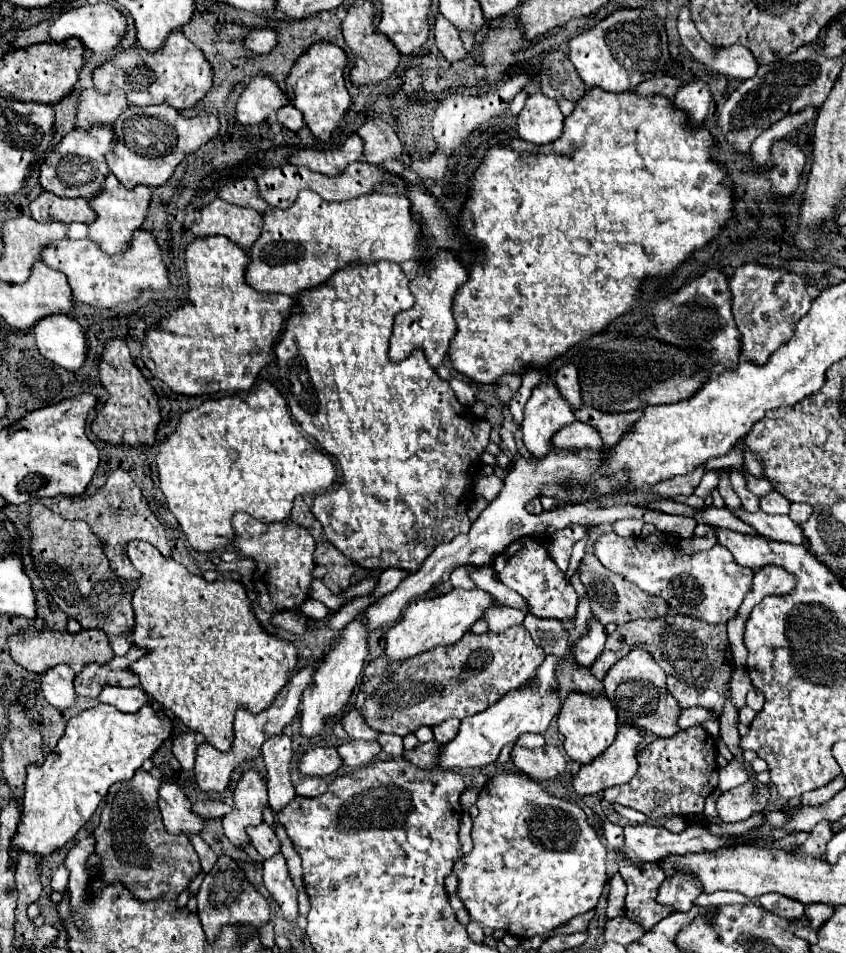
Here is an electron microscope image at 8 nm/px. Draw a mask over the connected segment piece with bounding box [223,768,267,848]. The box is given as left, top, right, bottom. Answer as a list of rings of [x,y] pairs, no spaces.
[[[249,768],[233,790],[233,810],[223,816],[223,830],[237,848],[249,842],[245,828],[263,822],[263,810],[267,806],[265,788],[265,778],[255,768]]]

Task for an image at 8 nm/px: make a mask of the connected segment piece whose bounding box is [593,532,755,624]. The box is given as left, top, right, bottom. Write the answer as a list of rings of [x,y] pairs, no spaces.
[[[609,532],[595,540],[593,552],[611,572],[621,574],[649,594],[661,596],[679,614],[693,616],[707,624],[727,624],[737,614],[745,594],[753,588],[755,572],[739,566],[733,554],[721,544],[715,544],[709,552],[695,552],[689,556],[681,546],[669,542],[649,544],[639,536],[623,538]]]

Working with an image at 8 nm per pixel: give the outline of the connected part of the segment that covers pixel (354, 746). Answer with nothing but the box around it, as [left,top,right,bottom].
[337,740,381,768]

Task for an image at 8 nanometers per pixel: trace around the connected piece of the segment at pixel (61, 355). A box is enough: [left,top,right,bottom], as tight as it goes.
[33,314,87,370]

